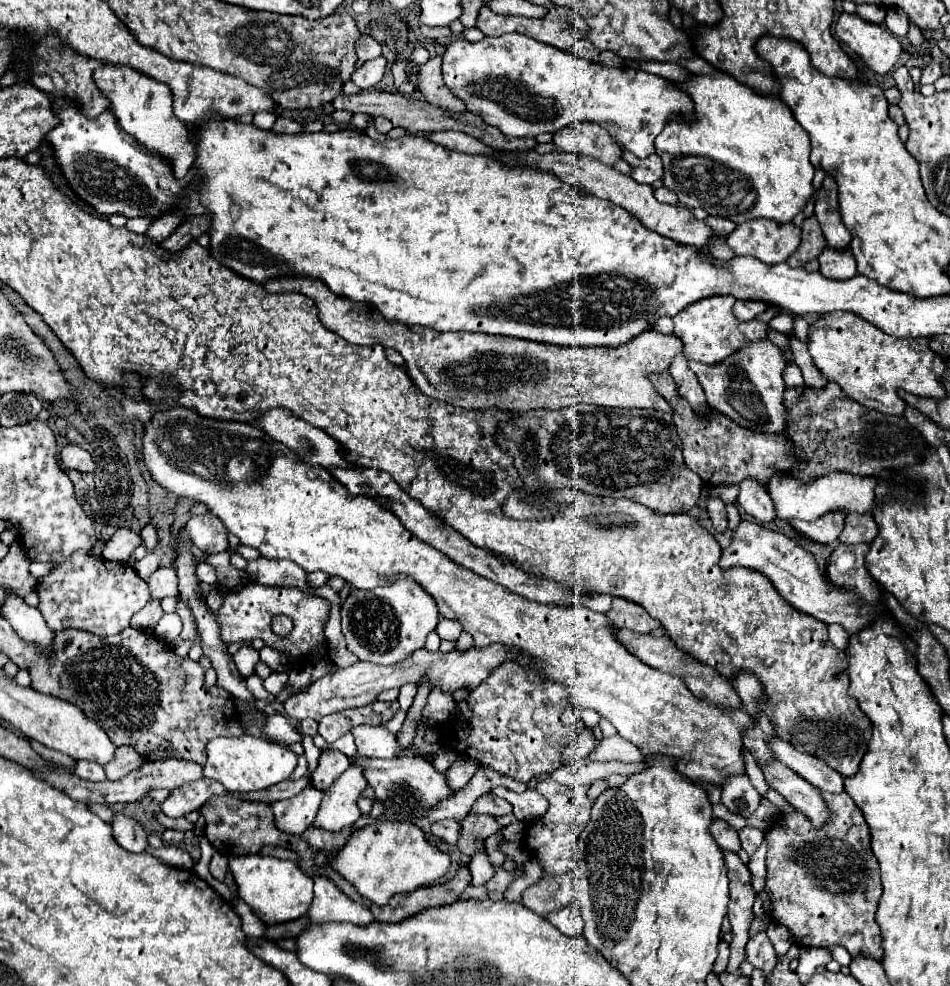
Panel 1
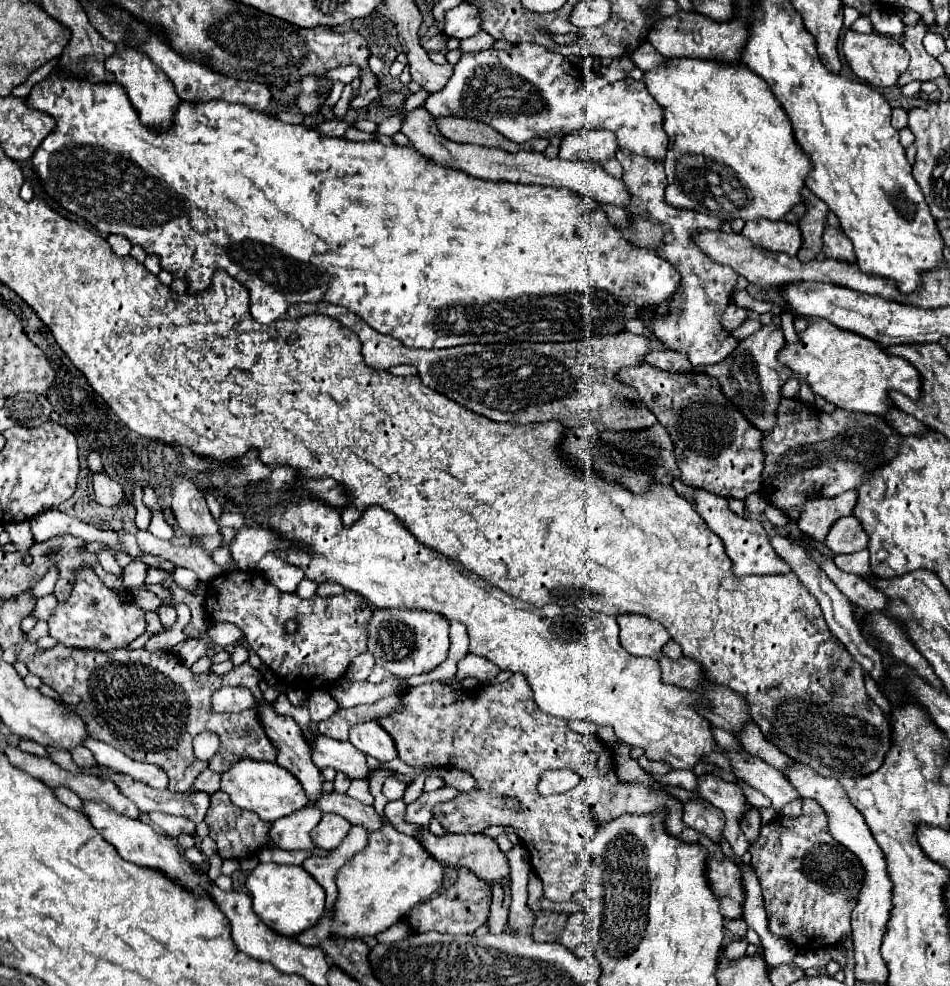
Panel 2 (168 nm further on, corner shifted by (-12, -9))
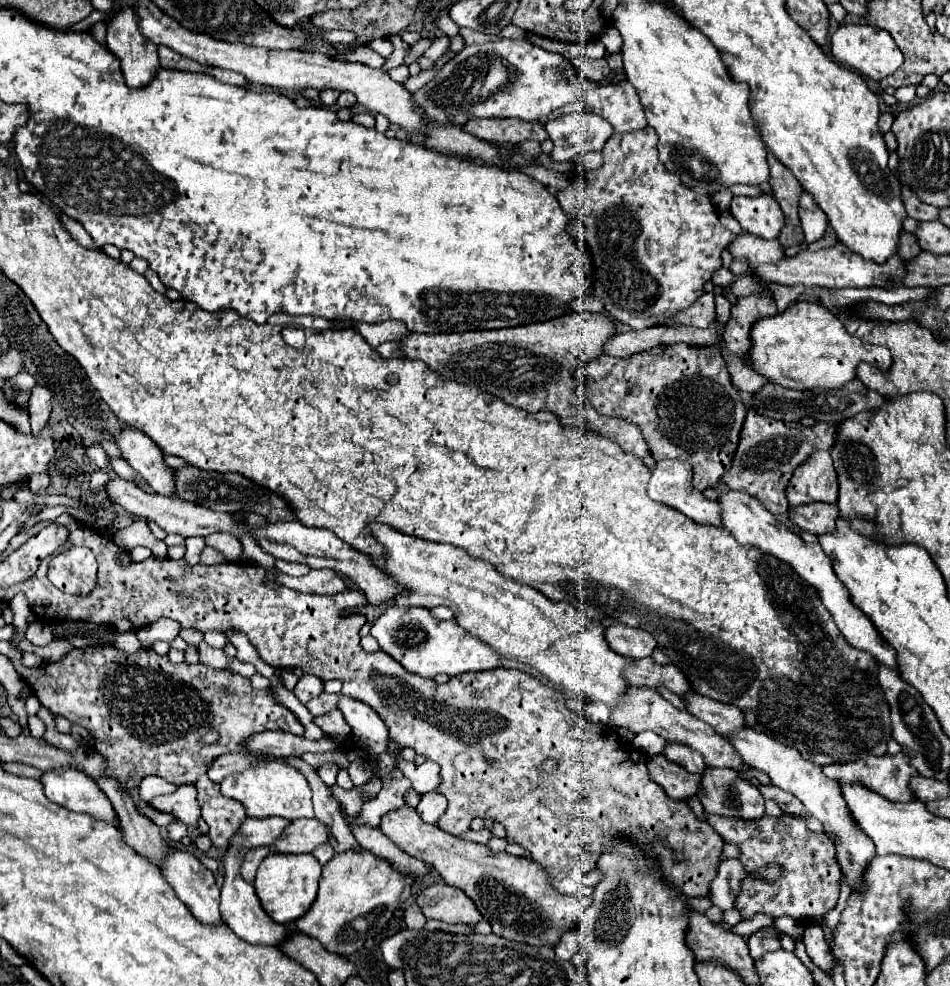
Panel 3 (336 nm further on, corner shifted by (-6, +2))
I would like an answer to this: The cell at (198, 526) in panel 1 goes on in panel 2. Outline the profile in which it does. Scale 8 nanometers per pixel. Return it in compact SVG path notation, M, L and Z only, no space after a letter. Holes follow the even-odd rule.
M180 479L174 483L174 489L172 489L172 513L174 513L174 519L178 523L178 527L194 541L198 539L198 545L208 553L212 555L216 549L222 547L222 533L220 533L220 527L216 523L216 519L212 517L208 505L206 505L206 499L204 499L204 493L190 481L186 479Z

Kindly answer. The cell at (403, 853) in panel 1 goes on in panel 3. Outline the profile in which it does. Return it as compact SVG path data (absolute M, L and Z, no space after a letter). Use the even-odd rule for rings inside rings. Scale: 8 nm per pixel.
M366 850L344 854L334 854L334 858L324 864L320 890L312 908L296 920L296 928L332 952L340 956L356 954L368 938L376 938L384 930L400 904L410 896L412 878L394 872L394 868Z

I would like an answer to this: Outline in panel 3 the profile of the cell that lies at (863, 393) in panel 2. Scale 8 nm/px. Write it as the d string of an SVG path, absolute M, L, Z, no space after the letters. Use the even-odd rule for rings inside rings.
M796 302L790 308L786 308L782 314L778 316L768 316L762 320L756 320L756 324L752 326L752 348L748 350L746 356L746 364L758 372L760 376L768 378L768 382L778 384L782 388L794 388L794 390L810 390L810 388L840 388L846 382L850 382L856 376L856 366L858 362L868 362L880 370L888 370L892 364L892 356L890 350L884 346L876 346L870 342L862 342L860 338L852 336L846 332L846 328L842 326L842 322L830 314L826 308L822 308L816 302Z

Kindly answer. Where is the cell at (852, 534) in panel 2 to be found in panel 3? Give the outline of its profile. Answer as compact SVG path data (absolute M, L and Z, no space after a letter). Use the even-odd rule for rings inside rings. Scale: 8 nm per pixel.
M810 502L788 510L788 518L798 528L812 534L826 534L834 530L834 520L838 518L838 506Z

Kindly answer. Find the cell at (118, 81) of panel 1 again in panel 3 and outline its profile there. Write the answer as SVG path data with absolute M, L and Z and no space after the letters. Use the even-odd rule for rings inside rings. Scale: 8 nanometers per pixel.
M122 8L120 12L116 12L116 16L112 16L108 20L106 46L120 60L122 74L124 74L126 84L130 88L142 88L142 86L146 86L146 84L152 82L156 70L160 68L160 64L158 64L158 46L152 44L146 36L140 34L136 12L132 8Z

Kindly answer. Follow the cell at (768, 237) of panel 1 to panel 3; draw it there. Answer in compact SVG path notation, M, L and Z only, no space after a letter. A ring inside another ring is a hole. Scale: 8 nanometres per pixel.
M766 192L760 196L734 196L730 212L744 232L760 238L776 238L784 226L784 214L776 198Z

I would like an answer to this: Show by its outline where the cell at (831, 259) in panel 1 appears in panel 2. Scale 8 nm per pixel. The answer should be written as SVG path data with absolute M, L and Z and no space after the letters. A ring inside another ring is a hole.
M826 227L824 231L824 253L830 259L846 259L850 263L856 263L854 247L850 245L850 239L846 239L846 235L836 233L832 227Z

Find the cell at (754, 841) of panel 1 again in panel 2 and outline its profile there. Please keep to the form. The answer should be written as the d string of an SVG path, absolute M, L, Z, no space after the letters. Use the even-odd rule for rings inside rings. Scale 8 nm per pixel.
M754 809L754 811L748 811L748 815L742 819L742 831L744 835L748 837L748 841L754 841L758 839L760 835L760 813Z

